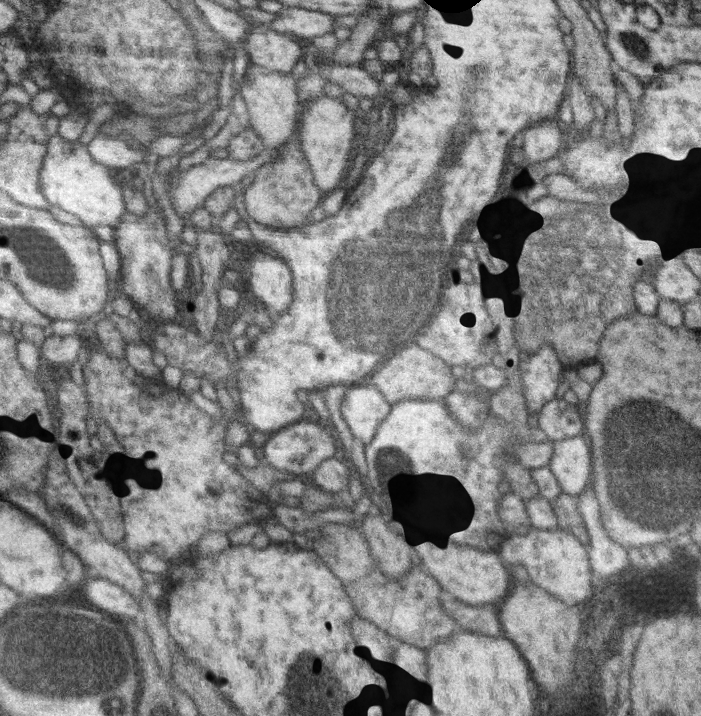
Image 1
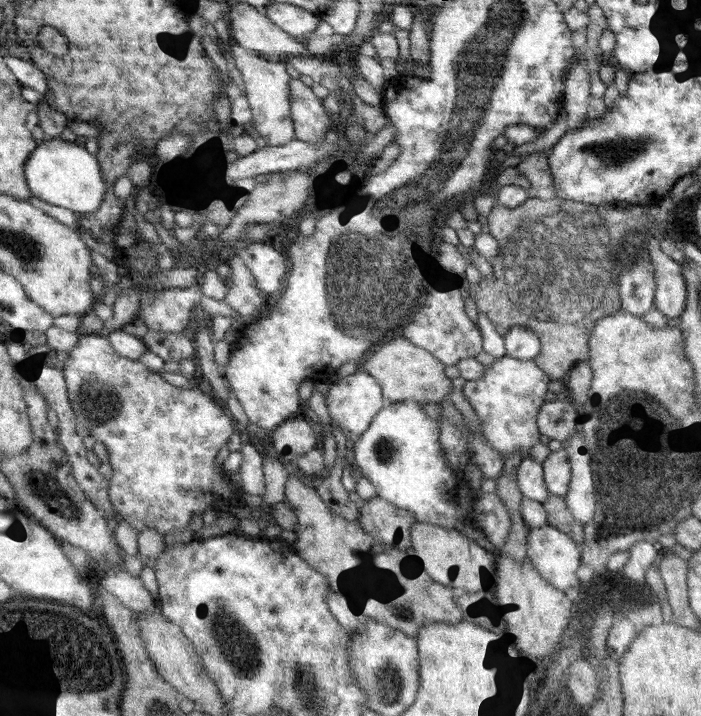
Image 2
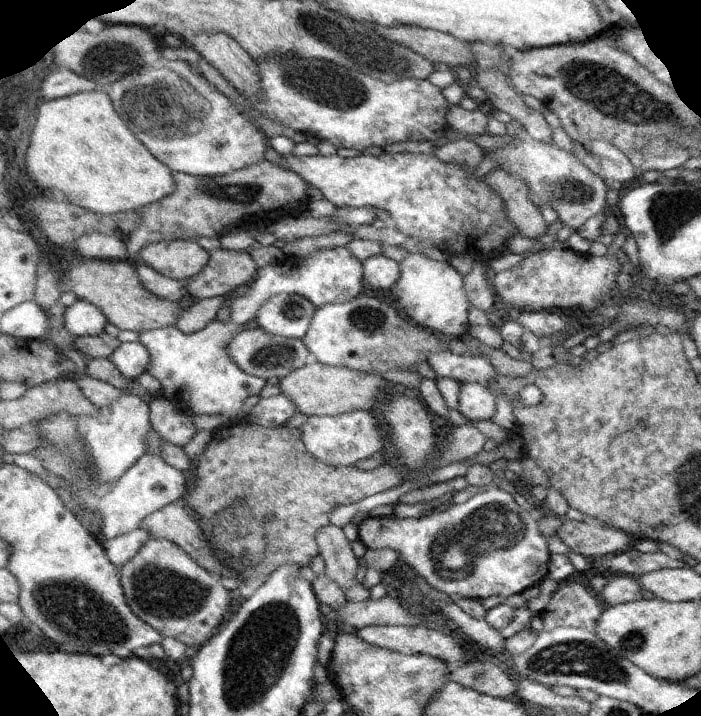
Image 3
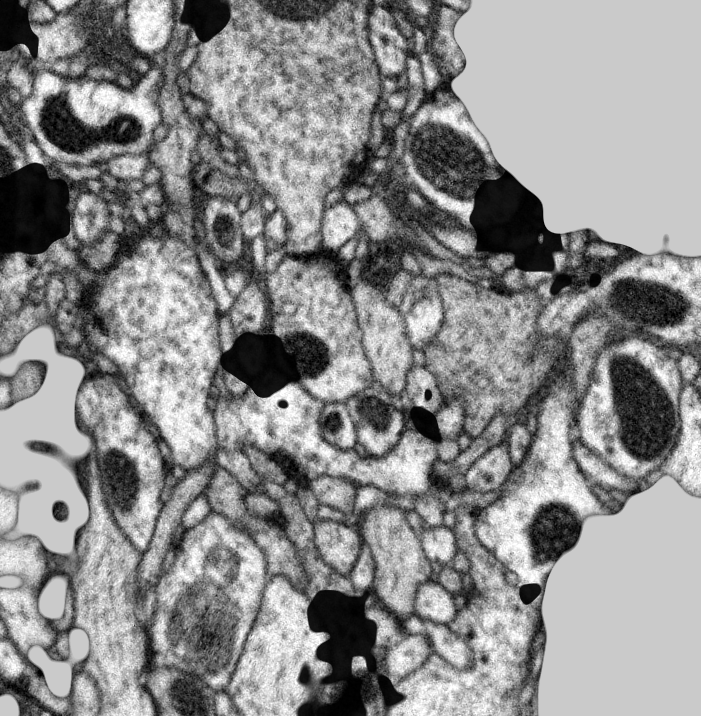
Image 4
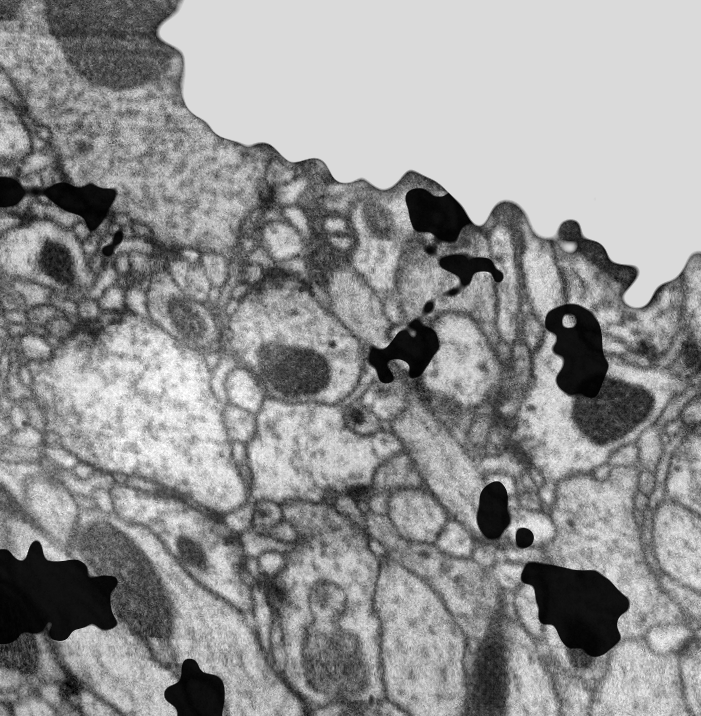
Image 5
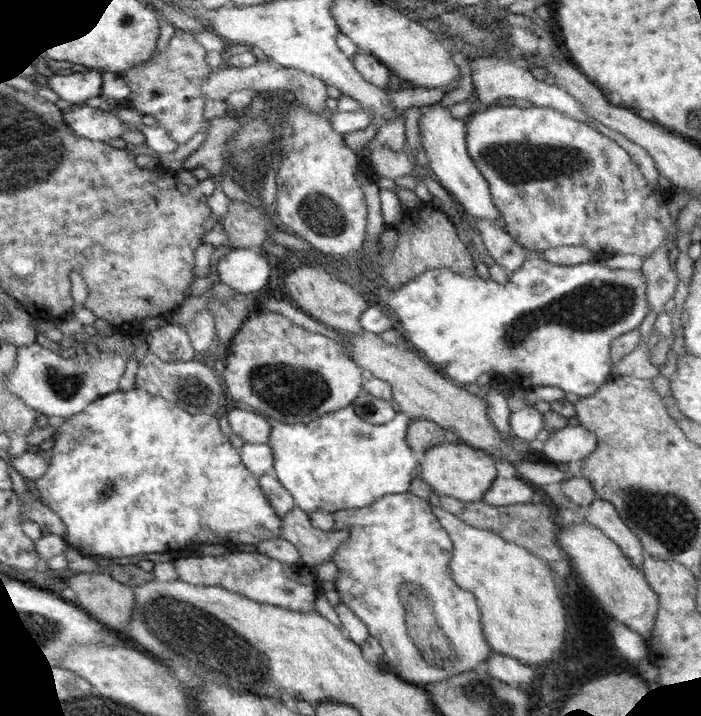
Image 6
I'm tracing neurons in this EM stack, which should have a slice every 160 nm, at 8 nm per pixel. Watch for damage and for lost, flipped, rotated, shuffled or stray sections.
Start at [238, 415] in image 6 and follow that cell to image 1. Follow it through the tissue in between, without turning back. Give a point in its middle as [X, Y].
[300, 449]

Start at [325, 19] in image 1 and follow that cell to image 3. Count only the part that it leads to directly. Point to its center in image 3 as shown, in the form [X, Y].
[619, 589]

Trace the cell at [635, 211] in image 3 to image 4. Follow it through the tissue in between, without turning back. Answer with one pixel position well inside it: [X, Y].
[85, 121]

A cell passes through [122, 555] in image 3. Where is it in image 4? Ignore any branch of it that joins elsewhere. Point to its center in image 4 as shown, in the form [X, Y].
[595, 472]

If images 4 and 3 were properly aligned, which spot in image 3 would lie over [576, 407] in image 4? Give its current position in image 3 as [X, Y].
[203, 536]

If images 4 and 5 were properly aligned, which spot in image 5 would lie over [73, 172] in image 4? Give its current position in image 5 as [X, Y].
[18, 324]

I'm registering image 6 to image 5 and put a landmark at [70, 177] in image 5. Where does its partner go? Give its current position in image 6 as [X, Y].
[22, 296]

